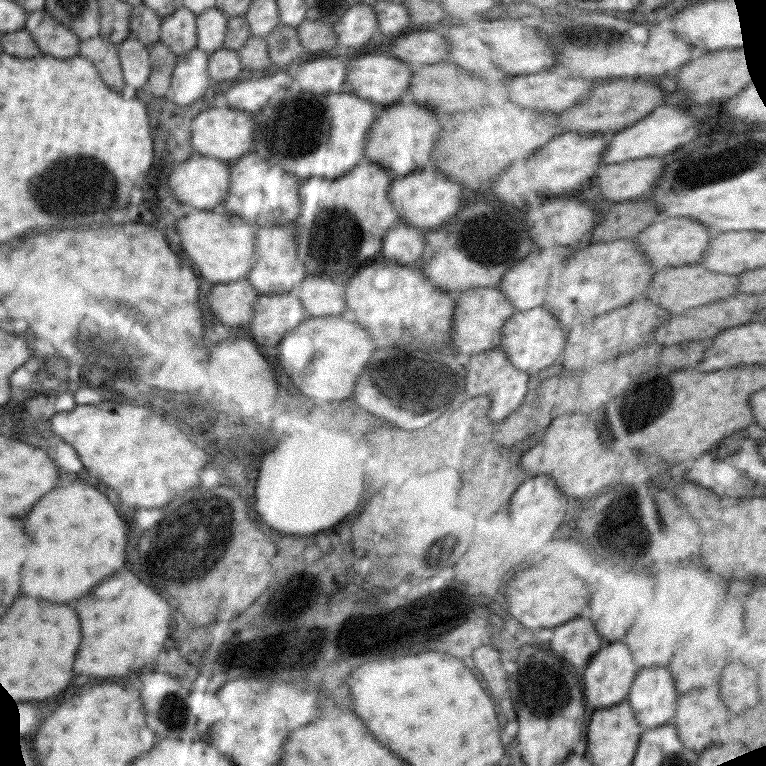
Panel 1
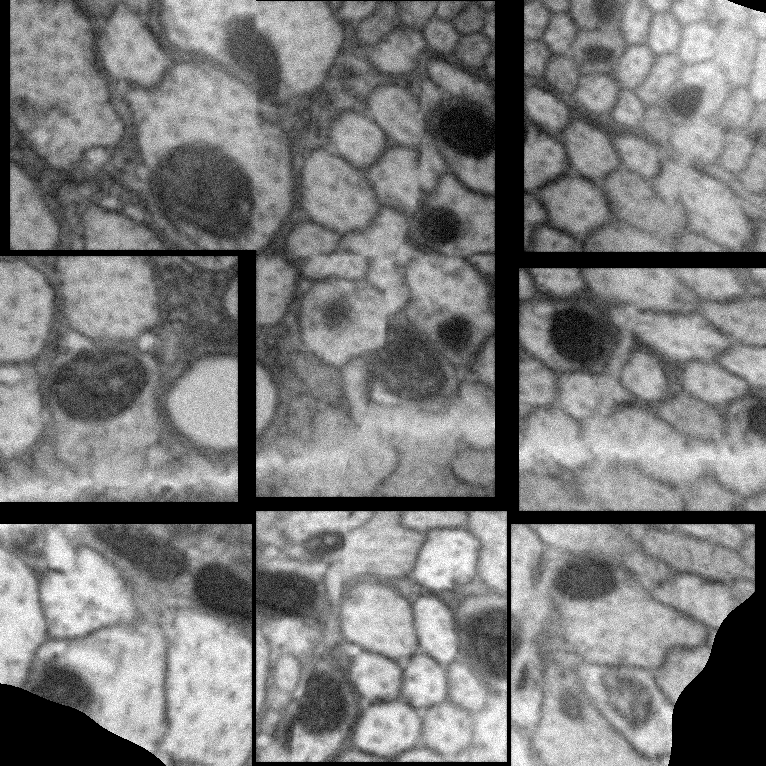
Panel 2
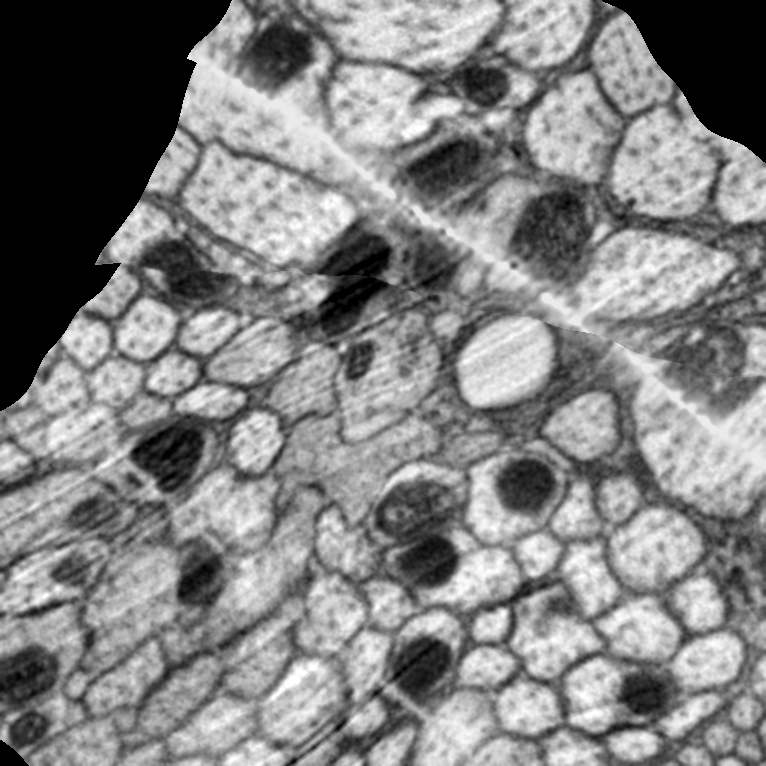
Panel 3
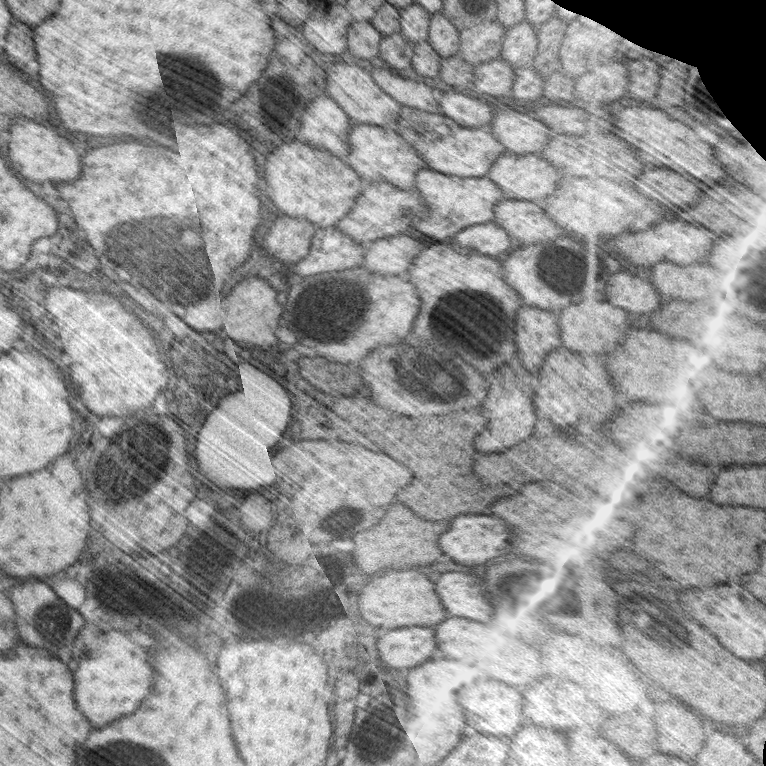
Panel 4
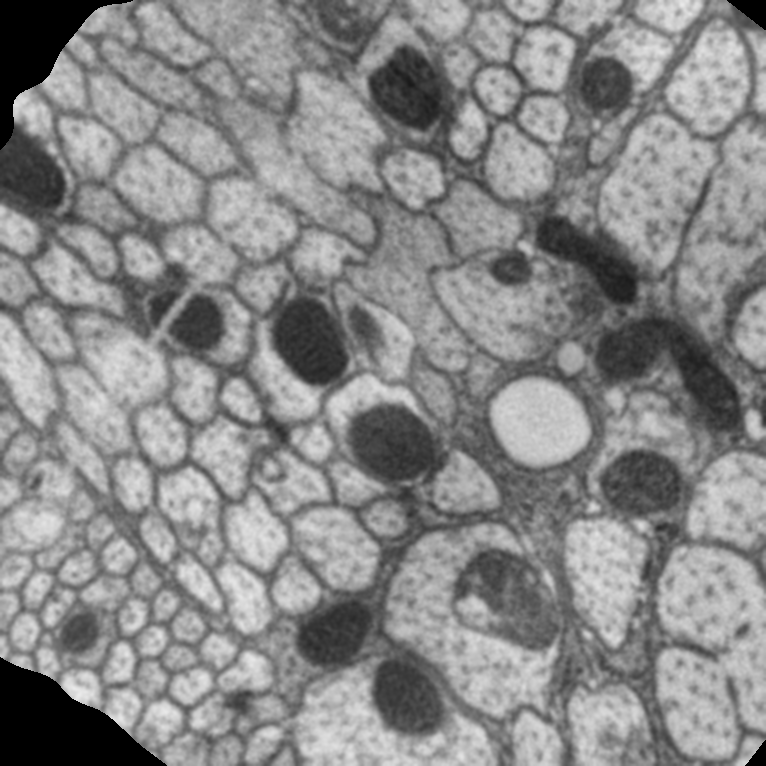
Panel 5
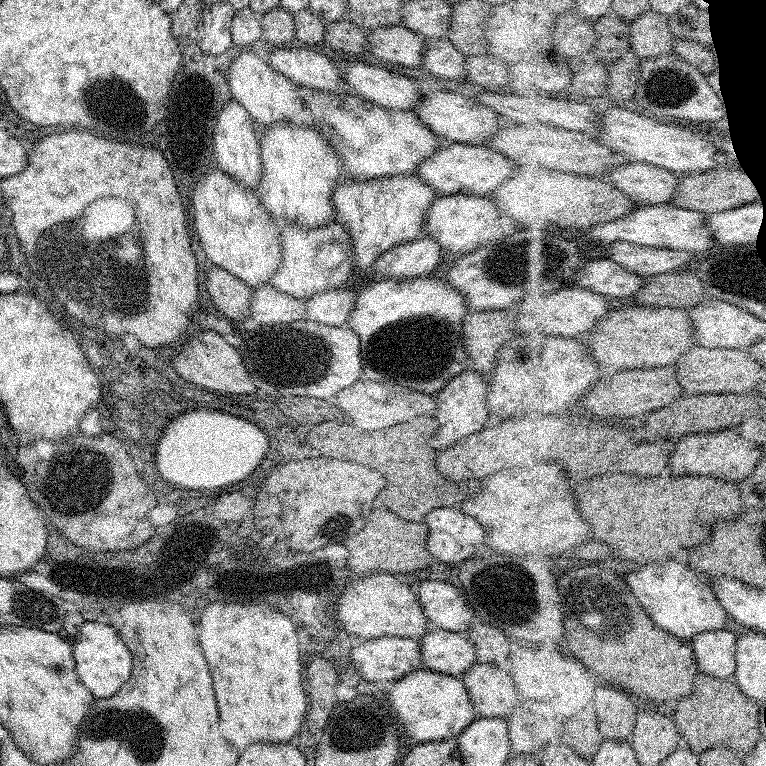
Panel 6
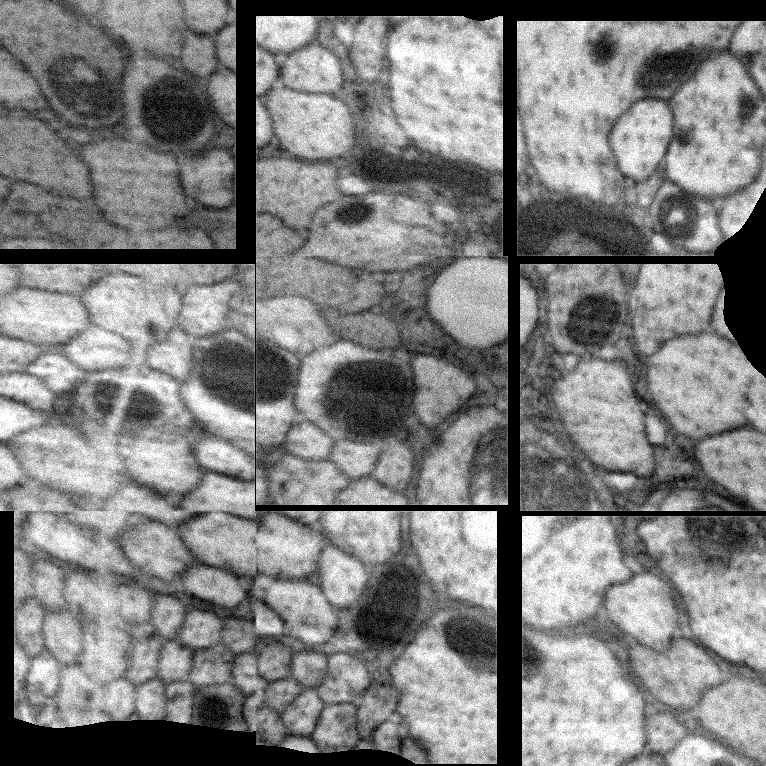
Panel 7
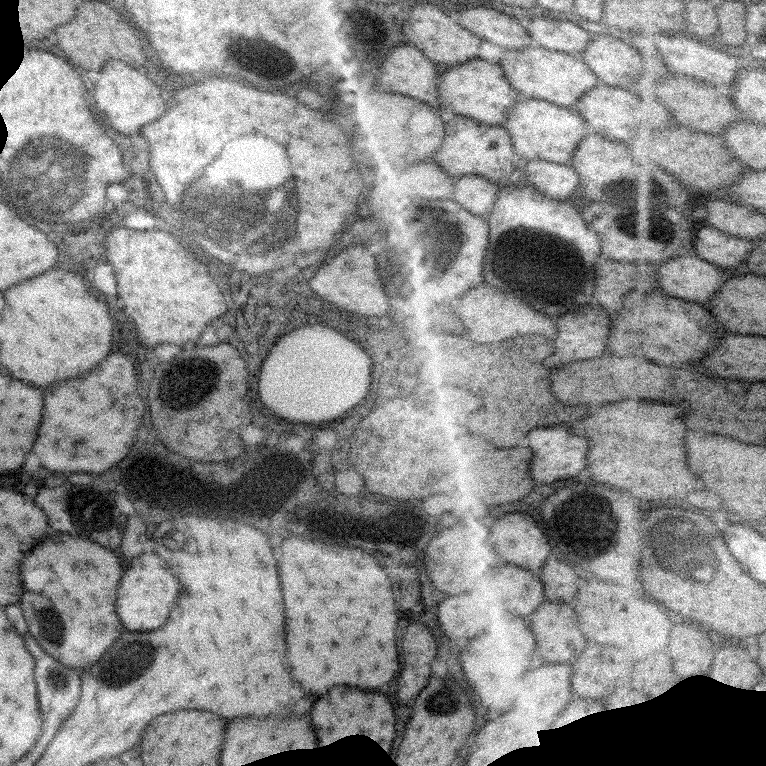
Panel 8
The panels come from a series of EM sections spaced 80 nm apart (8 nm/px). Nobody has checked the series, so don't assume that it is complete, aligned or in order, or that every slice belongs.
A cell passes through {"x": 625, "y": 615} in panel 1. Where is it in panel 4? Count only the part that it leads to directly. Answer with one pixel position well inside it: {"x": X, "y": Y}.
{"x": 462, "y": 640}

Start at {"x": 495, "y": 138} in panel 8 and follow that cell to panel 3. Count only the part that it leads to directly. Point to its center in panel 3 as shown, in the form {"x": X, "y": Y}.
{"x": 584, "y": 571}

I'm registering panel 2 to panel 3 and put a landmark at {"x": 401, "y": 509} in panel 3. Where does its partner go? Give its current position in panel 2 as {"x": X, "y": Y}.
{"x": 418, "y": 380}

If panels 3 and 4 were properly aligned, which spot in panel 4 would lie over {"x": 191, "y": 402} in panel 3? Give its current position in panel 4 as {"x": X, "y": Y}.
{"x": 479, "y": 610}

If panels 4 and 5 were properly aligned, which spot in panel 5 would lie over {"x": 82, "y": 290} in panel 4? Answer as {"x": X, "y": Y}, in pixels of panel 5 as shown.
{"x": 592, "y": 630}

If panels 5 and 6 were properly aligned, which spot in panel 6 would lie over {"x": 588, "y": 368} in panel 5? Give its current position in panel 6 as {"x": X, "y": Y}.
{"x": 209, "y": 515}

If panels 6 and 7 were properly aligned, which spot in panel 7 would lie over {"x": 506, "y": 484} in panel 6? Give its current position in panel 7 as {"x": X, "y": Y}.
{"x": 157, "y": 217}

